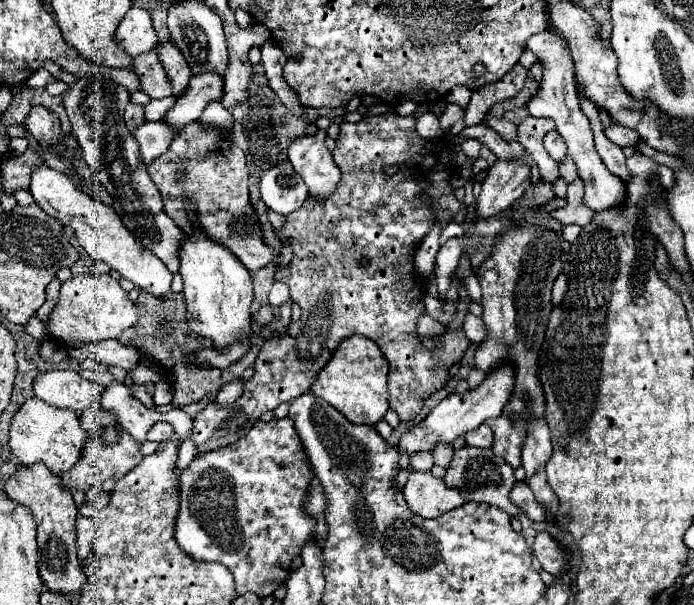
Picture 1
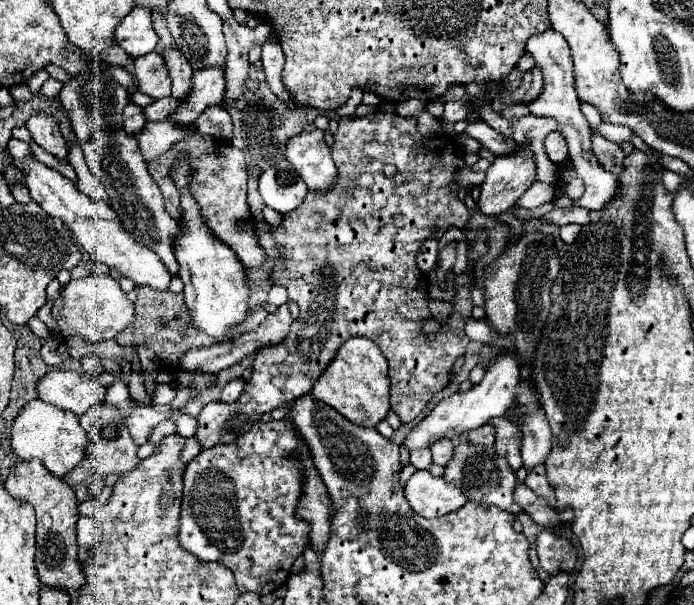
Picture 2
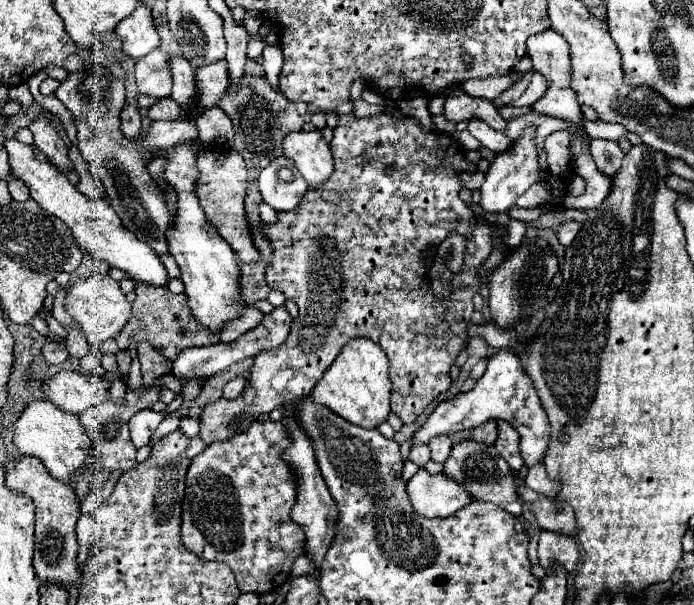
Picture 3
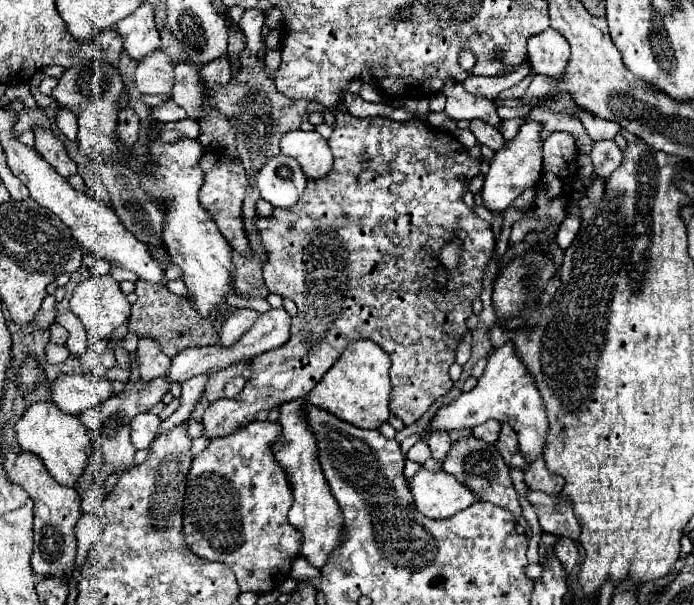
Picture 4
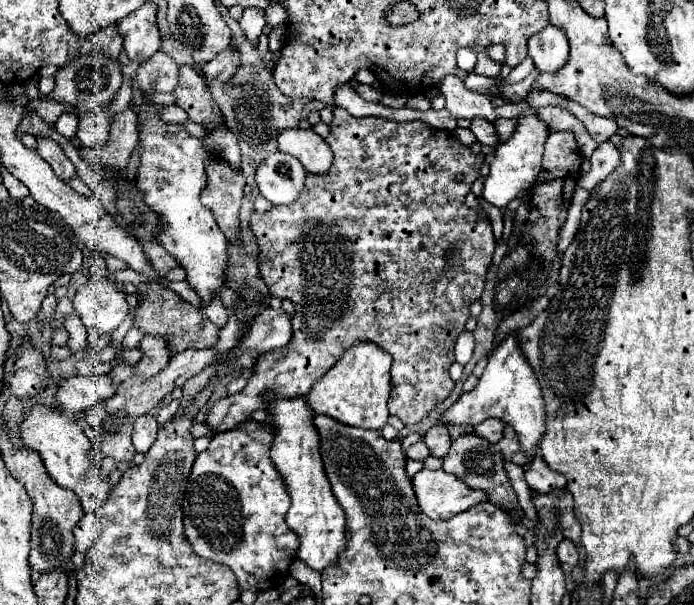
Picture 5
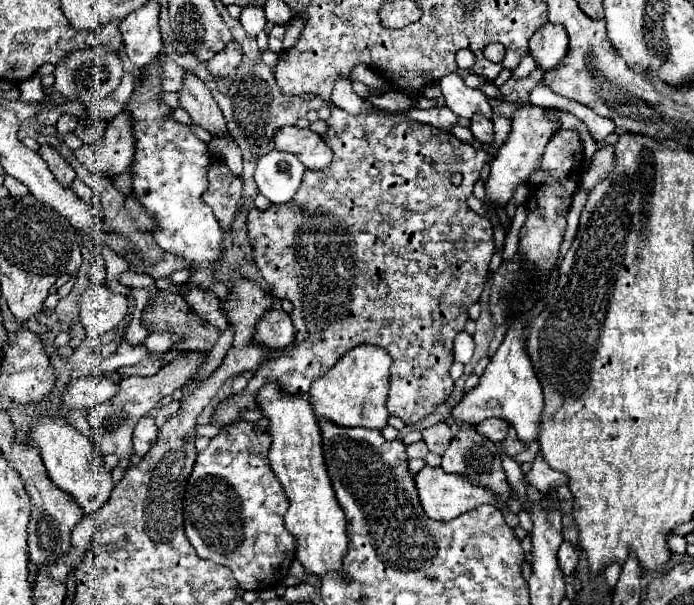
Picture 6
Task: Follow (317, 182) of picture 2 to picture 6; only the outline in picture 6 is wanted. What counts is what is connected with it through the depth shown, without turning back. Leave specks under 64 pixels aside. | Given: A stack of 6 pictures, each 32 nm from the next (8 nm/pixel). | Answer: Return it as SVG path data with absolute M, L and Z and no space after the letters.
M282 126L274 136L276 148L298 156L298 160L310 170L322 170L332 162L332 152L326 148L324 140L312 130L302 130L296 126Z

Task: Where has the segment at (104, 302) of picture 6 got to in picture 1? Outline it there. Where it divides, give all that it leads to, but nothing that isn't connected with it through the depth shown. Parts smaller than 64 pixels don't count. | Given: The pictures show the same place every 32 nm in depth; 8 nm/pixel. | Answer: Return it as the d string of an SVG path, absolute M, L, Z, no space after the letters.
M84 274L62 284L58 304L52 310L46 328L56 340L60 340L64 346L70 346L74 340L100 342L118 338L126 328L134 326L136 320L136 306L128 300L128 294L120 288L118 280L114 280L110 274Z

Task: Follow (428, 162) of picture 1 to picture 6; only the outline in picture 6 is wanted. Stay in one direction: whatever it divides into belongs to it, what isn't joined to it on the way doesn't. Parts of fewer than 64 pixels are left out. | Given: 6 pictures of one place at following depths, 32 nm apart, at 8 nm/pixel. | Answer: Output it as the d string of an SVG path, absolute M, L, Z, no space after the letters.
M332 104L330 106L330 118L326 124L328 124L328 132L324 134L324 142L334 154L330 166L326 166L324 170L306 170L304 178L302 178L302 186L296 192L294 200L290 200L286 204L272 204L268 210L252 208L248 212L248 238L250 238L250 246L254 250L254 262L256 262L258 270L262 272L264 280L268 282L270 292L276 298L288 298L292 302L294 310L292 310L290 318L292 318L294 328L296 328L296 340L294 340L294 344L290 344L282 350L276 350L272 354L272 358L258 368L254 378L250 378L250 384L244 392L234 394L232 398L228 398L226 402L222 402L216 408L214 422L220 426L226 426L230 422L240 420L242 408L256 408L254 392L258 392L270 380L280 384L282 390L292 392L292 394L294 392L308 392L310 384L314 380L324 376L350 348L356 348L360 344L380 346L392 356L390 392L386 398L386 408L392 416L398 416L406 426L416 424L422 418L426 418L428 414L432 414L436 410L436 406L446 402L446 398L450 396L450 392L454 388L454 380L450 378L450 372L448 372L452 362L454 362L452 342L454 342L454 336L464 330L470 304L476 304L480 300L480 294L484 290L484 282L488 276L488 264L490 264L490 258L494 254L494 230L492 230L490 220L478 216L466 204L466 200L474 192L474 184L480 178L482 166L488 160L488 152L482 148L474 148L472 144L460 142L448 130L440 130L440 128L434 128L434 126L428 126L428 124L422 124L422 122L416 122L416 120L410 120L404 116L392 116L386 112L370 112L370 114L352 116L352 114L348 114L342 108Z

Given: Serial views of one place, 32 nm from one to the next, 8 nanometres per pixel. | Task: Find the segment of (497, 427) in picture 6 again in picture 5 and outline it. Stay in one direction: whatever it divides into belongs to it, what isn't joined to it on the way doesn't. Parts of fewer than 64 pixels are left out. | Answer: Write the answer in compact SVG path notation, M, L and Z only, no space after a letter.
M488 418L488 420L484 420L482 424L478 424L476 428L474 428L474 432L478 434L478 436L484 436L486 440L490 440L490 442L498 442L500 438L502 438L502 434L504 434L504 422L502 420L496 420L496 418Z

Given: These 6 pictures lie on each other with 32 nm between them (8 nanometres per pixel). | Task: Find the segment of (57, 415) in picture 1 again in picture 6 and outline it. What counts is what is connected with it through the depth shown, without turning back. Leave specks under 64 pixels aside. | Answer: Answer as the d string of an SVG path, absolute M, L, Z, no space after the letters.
M40 416L40 420L36 422L36 426L30 432L30 444L38 446L50 480L60 490L70 494L72 500L86 514L96 514L106 504L106 500L110 498L110 492L114 490L112 474L104 466L104 458L98 454L94 444L86 436L78 434L76 428L66 422L66 418Z

